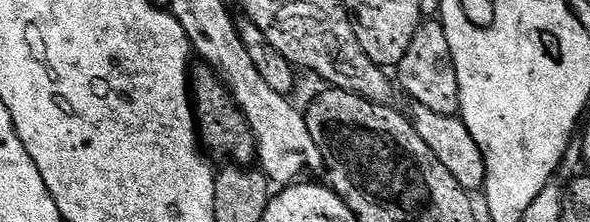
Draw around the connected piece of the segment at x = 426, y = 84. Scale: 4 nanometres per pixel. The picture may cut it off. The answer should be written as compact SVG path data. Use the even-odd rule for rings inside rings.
M423 20L420 21L417 32L413 36L413 40L409 44L409 52L405 52L403 59L399 61L397 67L397 73L399 73L399 82L397 78L397 86L404 90L412 99L410 100L416 106L424 106L429 108L429 112L441 112L441 116L456 116L459 114L459 85L457 84L457 72L455 71L455 65L453 64L453 56L449 52L449 42L445 40L445 28L443 23L438 20Z

